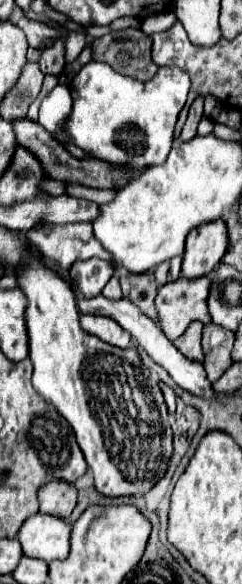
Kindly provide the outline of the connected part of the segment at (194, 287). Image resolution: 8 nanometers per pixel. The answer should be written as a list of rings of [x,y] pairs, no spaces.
[[[205,275],[193,281],[179,279],[159,289],[155,305],[161,317],[161,329],[169,341],[181,337],[193,321],[201,321],[203,325],[211,323],[211,315],[207,311],[209,285],[211,277]]]

